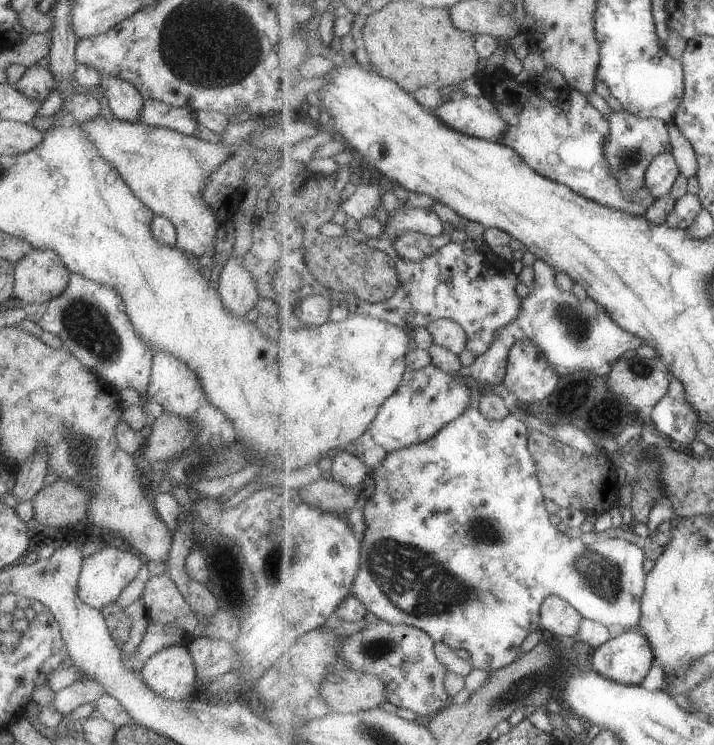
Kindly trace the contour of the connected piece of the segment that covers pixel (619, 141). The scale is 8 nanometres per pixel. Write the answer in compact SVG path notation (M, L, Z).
M625 108L606 114L606 118L612 124L610 140L606 144L605 159L610 162L614 176L622 184L622 188L628 188L629 194L633 195L636 187L645 185L647 173L654 160L674 150L673 138L669 129L669 123L662 119L645 119Z

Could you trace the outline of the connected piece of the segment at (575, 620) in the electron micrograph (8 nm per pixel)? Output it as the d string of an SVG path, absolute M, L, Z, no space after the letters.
M552 595L548 597L543 605L542 615L542 629L550 630L554 632L556 636L578 636L580 628L582 628L582 622L584 622L585 616L578 610L570 601L560 596Z

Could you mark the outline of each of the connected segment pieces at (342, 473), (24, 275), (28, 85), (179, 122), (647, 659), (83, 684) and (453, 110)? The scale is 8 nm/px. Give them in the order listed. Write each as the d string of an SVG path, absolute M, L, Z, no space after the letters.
M347 451L335 457L331 470L334 479L350 488L360 486L372 474L372 470L364 460Z
M33 248L15 264L13 296L25 303L45 303L62 294L70 271L54 250Z
M39 65L26 67L20 80L16 82L16 90L20 90L26 98L44 102L55 89L56 80L52 76L50 69L42 68Z
M145 99L140 123L170 128L182 134L194 136L197 127L197 113L191 108L168 106L159 100Z
M621 631L618 637L596 649L593 666L600 674L616 682L641 685L657 659L654 649L646 636Z
M84 678L73 682L70 686L55 692L52 708L60 714L72 713L82 704L94 704L100 696L106 695L106 688L92 678Z
M484 93L479 97L462 95L453 99L447 99L442 103L440 108L436 108L436 110L433 111L434 114L438 114L448 126L452 126L454 130L458 130L458 132L462 132L462 134L475 136L489 141L504 138L510 130L510 123L506 122L504 116L500 114L498 106L494 104L494 99L488 97Z

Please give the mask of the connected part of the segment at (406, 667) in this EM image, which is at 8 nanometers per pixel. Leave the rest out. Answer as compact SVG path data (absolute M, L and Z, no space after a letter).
M380 620L347 637L342 644L342 667L369 672L382 677L388 688L387 702L414 711L430 720L450 702L446 686L449 667L436 654L436 641L425 630L410 625L395 625Z

